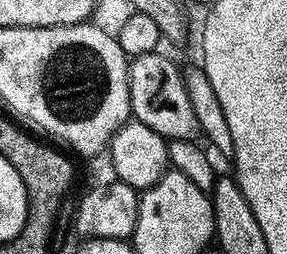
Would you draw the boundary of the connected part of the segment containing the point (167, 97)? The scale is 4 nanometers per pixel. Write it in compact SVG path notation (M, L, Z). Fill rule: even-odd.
M160 51L136 57L130 65L130 103L136 123L146 124L166 140L192 141L199 132L199 121L189 97L182 69L177 69Z

